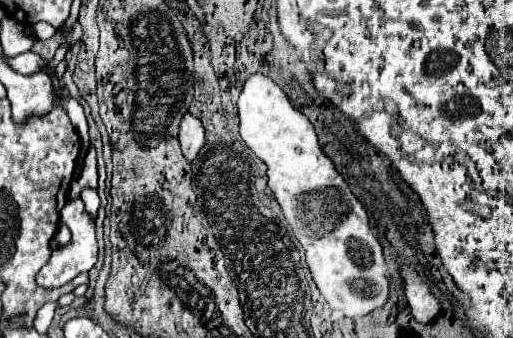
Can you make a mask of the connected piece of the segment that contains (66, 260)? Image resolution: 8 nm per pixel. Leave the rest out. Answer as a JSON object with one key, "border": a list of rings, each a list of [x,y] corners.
{"border":[[[80,197],[71,200],[62,208],[60,212],[60,220],[62,224],[66,224],[72,232],[72,240],[62,246],[60,250],[52,252],[50,260],[46,262],[46,266],[42,266],[42,270],[38,272],[36,280],[44,280],[46,282],[46,288],[58,288],[66,282],[70,282],[72,278],[76,278],[80,272],[88,272],[96,260],[98,260],[98,242],[96,242],[96,224],[94,224],[94,218],[86,212],[84,208],[84,202]]]}

